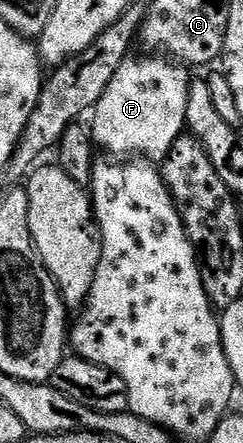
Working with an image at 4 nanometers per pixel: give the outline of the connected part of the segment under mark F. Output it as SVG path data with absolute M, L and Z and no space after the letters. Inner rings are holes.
M136 55L128 56L127 60L121 63L121 67L117 67L117 75L113 75L113 79L109 79L109 87L105 87L105 95L101 95L101 99L97 102L93 112L90 114L89 120L89 136L100 150L103 149L104 154L110 155L115 159L146 159L151 163L162 162L165 155L169 155L169 147L173 147L173 143L178 137L184 136L185 126L187 124L187 99L189 84L188 70L184 66L176 63L174 60L168 59L163 55L143 55L147 57L135 57Z

